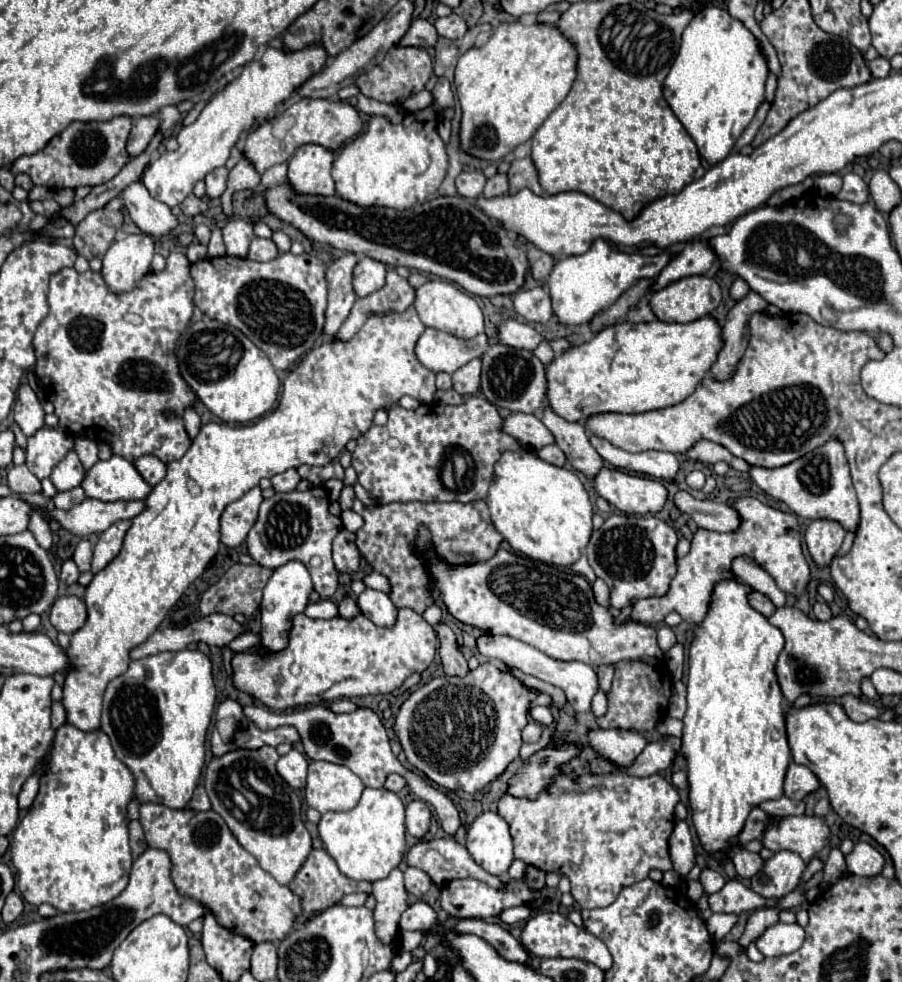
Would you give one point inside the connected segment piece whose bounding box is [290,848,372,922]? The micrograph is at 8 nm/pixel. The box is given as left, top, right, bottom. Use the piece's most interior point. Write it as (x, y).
(319, 883)

